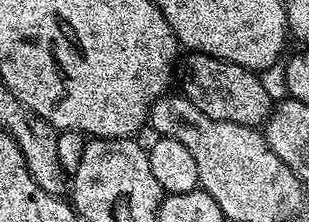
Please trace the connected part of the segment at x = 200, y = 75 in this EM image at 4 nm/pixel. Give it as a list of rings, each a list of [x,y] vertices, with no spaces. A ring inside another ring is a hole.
[[[188,51],[186,55],[181,60],[181,72],[183,68],[187,82],[181,90],[189,102],[193,102],[193,106],[209,118],[220,119],[221,122],[239,123],[256,129],[266,125],[267,118],[271,115],[273,99],[256,73],[250,68],[218,60],[204,52]]]

